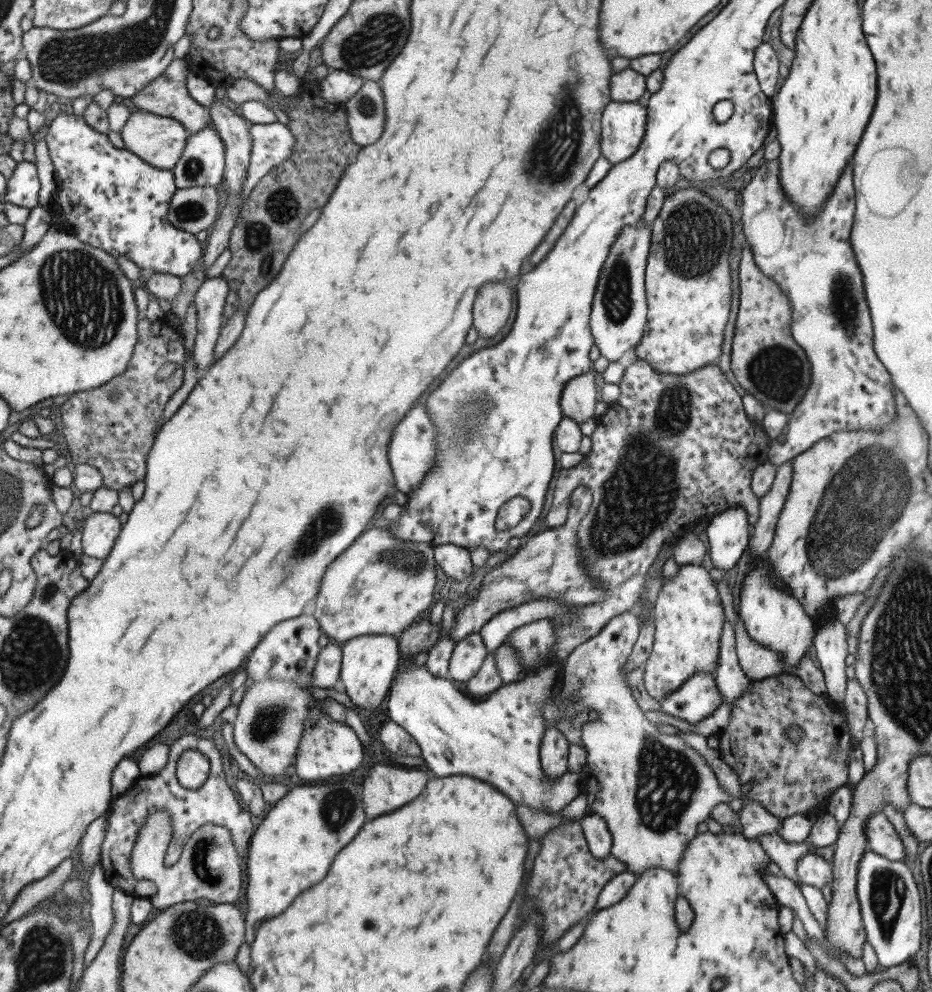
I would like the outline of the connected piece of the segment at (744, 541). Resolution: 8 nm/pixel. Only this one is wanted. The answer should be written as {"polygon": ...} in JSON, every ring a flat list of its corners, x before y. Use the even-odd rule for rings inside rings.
{"polygon":[[733,506,711,518,702,529,709,543,709,558,717,570,733,568,749,544,747,514]]}

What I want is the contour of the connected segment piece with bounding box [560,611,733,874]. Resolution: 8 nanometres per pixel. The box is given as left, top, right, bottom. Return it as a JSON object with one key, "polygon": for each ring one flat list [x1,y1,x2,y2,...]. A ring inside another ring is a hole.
{"polygon":[[623,612,614,616,613,618,607,621,607,624,603,626,601,630,595,636,587,639,584,643,579,644,563,661,562,675,560,679,562,680,563,689,561,689,561,698,571,704,575,704,577,711,583,710,583,708,592,709,598,718,595,718,594,721,589,721,587,724,583,725,582,728,582,747,583,750,586,750,586,761,583,762,583,768,581,772,580,782,584,785,587,791,587,812,595,813,599,817,605,820,605,825,611,833,611,848,609,854,613,855,613,858,625,864,625,870,631,873,641,874,645,869,650,869,654,866,663,866,667,854,669,854,669,860,671,860,671,852,673,856,677,858,683,848,687,846,687,842,691,842,695,836,697,836,697,824,701,824,711,814,711,808,715,808,717,803,721,804,733,800,733,796,726,792,717,781,713,769,707,765,707,761,703,759,703,755,699,755,699,751,689,747,681,737,677,735,662,734,659,732,659,725,653,725,651,722,647,721,647,718,641,712,641,708,635,703,635,698,629,689,629,684,627,683,626,677,629,672,626,671,626,661,630,656,630,652,633,649,635,641,638,637,638,627,636,615,632,612]]}

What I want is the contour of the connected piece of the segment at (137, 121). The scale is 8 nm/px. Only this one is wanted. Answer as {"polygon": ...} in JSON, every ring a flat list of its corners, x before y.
{"polygon":[[147,111,131,113,119,132,124,148,158,170,172,170,179,160,189,133,173,118,157,116]]}

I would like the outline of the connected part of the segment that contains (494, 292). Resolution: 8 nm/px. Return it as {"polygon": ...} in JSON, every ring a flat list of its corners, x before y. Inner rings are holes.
{"polygon":[[487,281,478,292,472,305,472,325,477,336,493,337,507,323,512,291,508,281]]}

